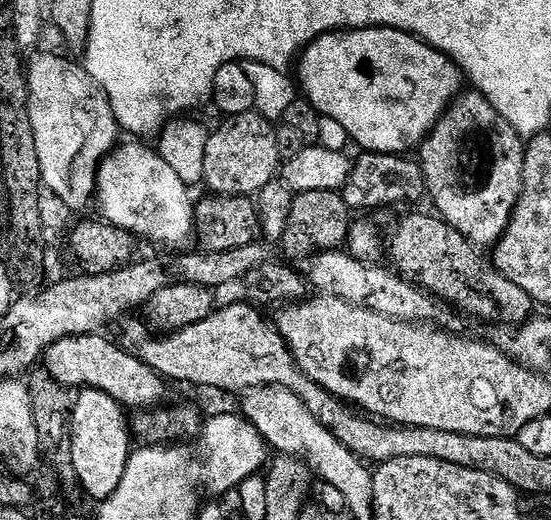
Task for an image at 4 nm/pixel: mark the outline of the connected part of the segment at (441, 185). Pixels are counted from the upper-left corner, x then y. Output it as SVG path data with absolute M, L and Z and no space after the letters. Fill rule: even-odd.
M476 91L462 92L461 96L445 110L439 123L421 145L419 160L425 175L428 196L442 221L459 231L468 241L478 247L496 246L513 218L523 192L526 142L499 115L486 97ZM476 133L485 133L489 144L489 178L485 185L469 185L465 178L465 144Z

